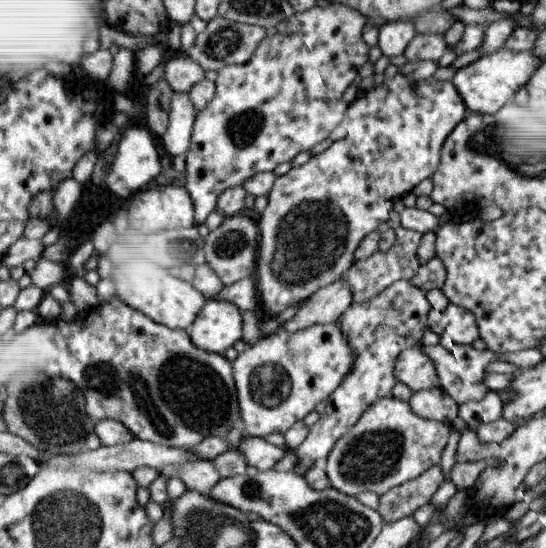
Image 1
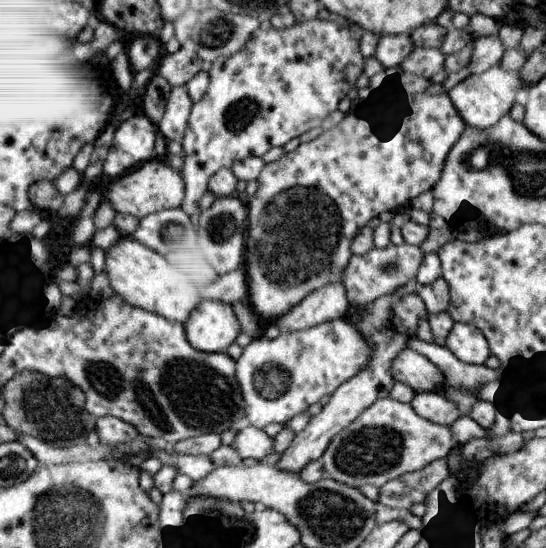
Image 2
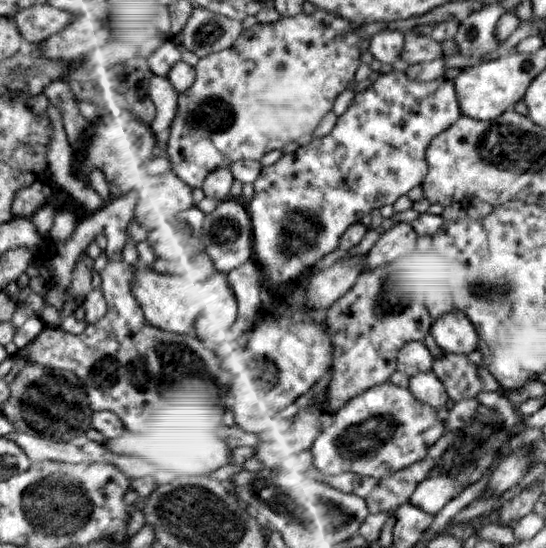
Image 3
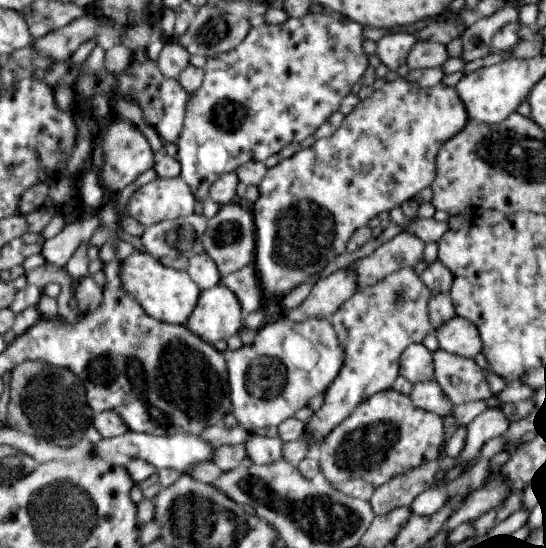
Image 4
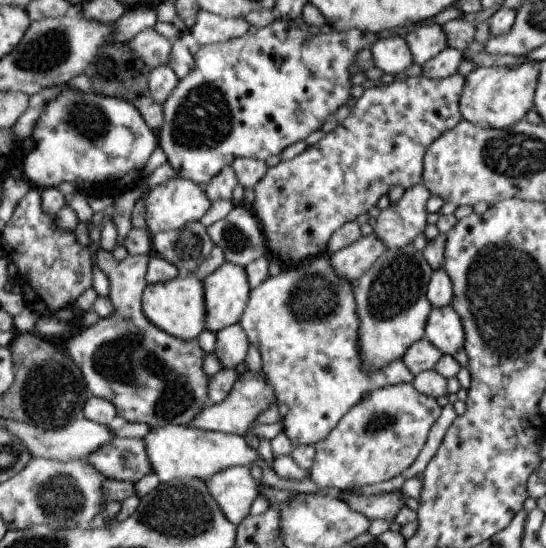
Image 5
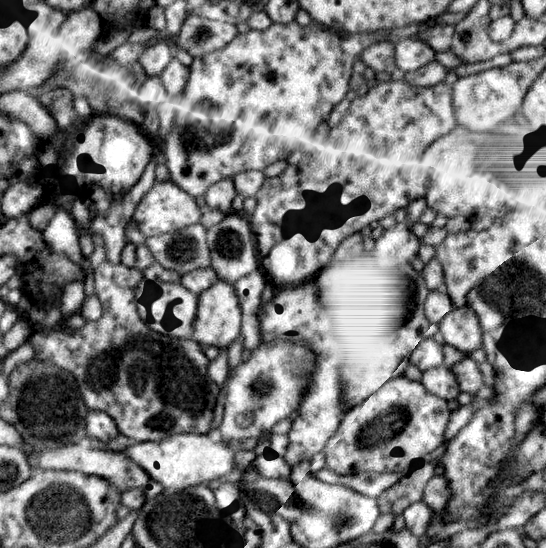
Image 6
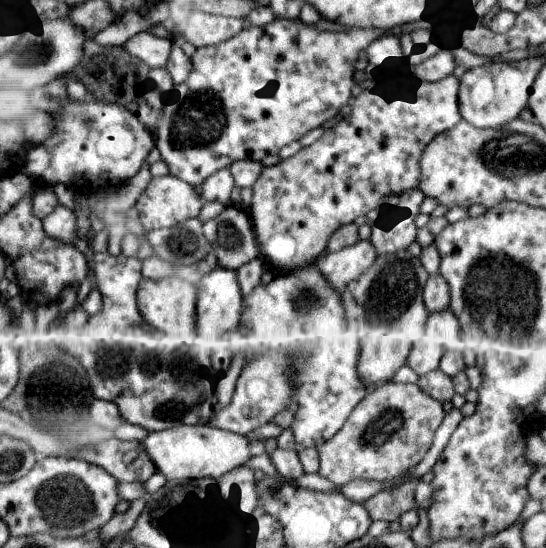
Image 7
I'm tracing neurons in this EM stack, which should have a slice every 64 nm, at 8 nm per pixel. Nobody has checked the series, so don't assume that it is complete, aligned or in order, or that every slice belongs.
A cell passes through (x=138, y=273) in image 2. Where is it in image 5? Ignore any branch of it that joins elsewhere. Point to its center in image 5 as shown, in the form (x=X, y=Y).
(x=178, y=307)

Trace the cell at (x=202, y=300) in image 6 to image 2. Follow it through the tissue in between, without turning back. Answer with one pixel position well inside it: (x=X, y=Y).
(x=213, y=327)

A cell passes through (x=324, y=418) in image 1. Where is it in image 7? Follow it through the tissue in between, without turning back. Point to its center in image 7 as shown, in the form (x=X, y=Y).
(x=385, y=310)

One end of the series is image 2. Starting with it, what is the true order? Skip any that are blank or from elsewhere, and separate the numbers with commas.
2, 1, 4, 3, 6, 7, 5

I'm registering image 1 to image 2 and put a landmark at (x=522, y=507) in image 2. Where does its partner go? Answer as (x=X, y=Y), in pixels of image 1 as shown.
(x=514, y=511)

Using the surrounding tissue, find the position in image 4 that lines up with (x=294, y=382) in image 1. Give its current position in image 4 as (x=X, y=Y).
(x=292, y=375)

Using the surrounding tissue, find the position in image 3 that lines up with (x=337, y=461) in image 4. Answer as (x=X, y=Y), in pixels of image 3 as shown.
(x=334, y=456)

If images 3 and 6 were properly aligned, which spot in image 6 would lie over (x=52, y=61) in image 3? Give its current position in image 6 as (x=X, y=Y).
(x=57, y=60)

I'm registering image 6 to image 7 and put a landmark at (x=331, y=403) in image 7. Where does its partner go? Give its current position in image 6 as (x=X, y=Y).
(x=323, y=412)

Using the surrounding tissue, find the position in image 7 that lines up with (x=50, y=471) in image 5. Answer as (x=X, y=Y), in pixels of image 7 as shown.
(x=55, y=471)

